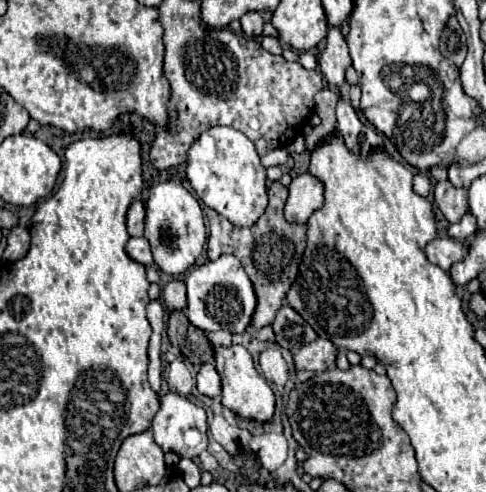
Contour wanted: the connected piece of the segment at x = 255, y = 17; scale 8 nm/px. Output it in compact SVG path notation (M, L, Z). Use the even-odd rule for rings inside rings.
M247 12L241 18L241 28L247 38L261 38L263 34L263 18L259 12Z

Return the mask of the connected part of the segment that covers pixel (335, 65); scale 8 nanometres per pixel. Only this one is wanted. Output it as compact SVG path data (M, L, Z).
M333 26L327 34L327 46L319 58L319 68L329 84L341 86L345 82L345 68L351 64L349 48L343 40L341 28Z

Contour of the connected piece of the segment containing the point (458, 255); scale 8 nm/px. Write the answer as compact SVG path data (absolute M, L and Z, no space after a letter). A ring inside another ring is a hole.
M435 238L425 248L425 254L427 254L429 262L433 262L435 266L449 272L453 264L467 258L467 248L459 240L453 240L453 238Z

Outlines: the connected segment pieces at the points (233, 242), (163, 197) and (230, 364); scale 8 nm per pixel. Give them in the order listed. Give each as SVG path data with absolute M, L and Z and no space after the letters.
M273 182L269 188L269 206L265 214L255 222L251 228L235 228L227 218L219 216L217 212L207 210L209 220L209 242L207 242L207 254L209 260L217 260L221 252L233 252L239 262L243 264L245 272L249 274L255 292L257 292L257 310L251 320L251 326L261 328L273 322L277 310L283 306L285 294L289 292L299 262L305 250L305 226L303 224L289 224L283 220L283 204L287 200L287 188L281 182Z
M173 180L155 184L145 202L145 238L151 244L153 260L159 270L167 274L181 274L189 270L201 256L207 242L205 218L197 198Z
M213 344L213 354L215 354L215 368L221 376L223 406L227 406L229 410L237 412L243 418L267 422L275 410L275 396L273 396L271 386L265 382L265 378L255 370L251 354L243 346L235 346L235 344L227 348Z

